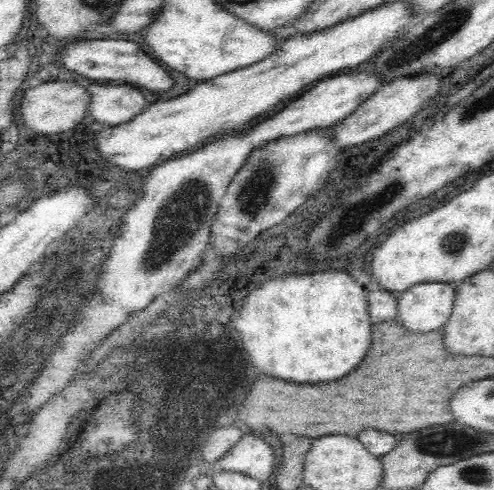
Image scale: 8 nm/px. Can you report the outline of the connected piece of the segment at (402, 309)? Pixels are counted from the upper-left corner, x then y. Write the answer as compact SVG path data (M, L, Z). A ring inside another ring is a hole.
M414 284L405 292L396 295L396 318L410 332L430 332L442 329L451 317L458 284Z

